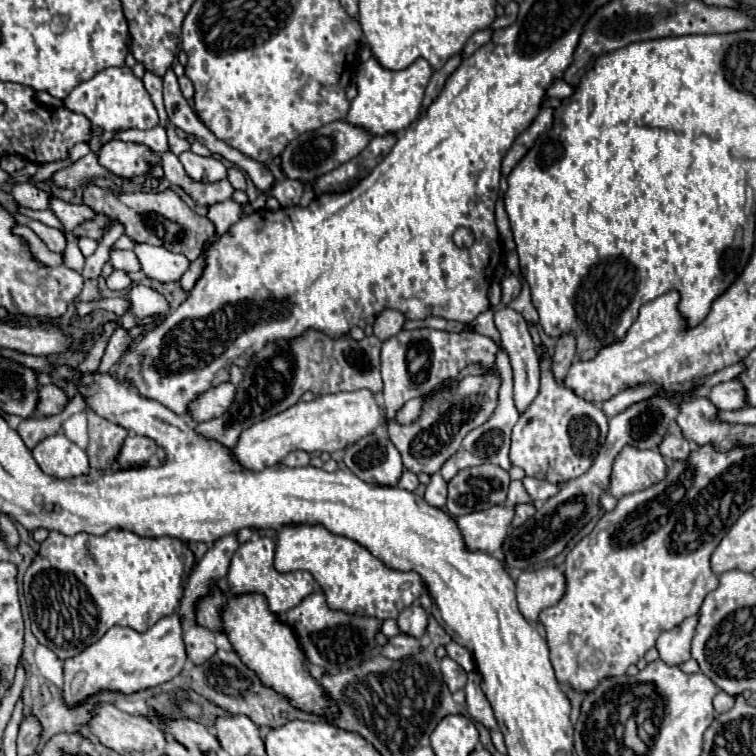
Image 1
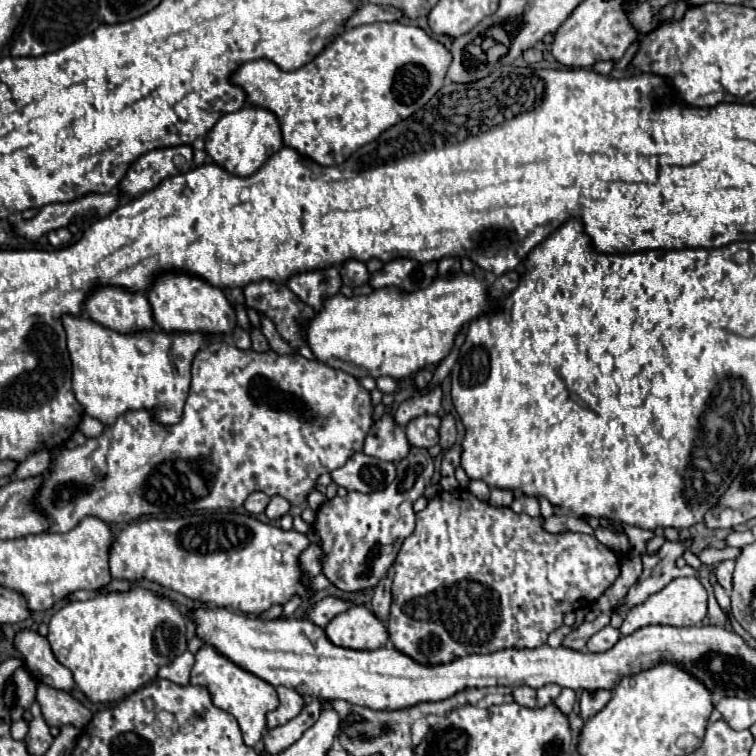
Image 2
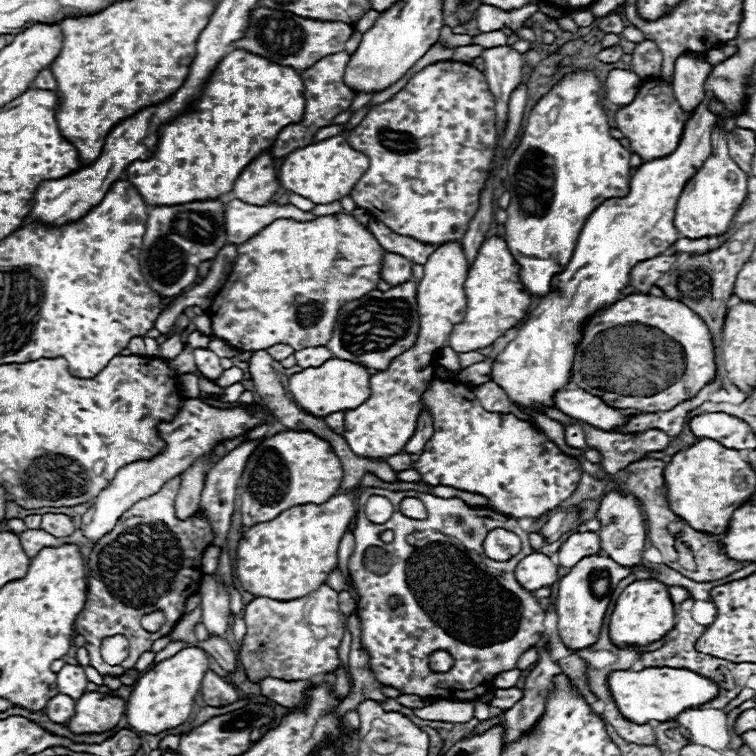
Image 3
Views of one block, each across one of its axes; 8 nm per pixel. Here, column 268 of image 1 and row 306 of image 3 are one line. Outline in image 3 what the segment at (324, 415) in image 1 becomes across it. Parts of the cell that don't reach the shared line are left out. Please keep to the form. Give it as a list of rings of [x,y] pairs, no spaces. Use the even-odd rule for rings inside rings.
[[[448,242],[430,254],[424,264],[424,278],[418,282],[416,300],[420,330],[416,344],[404,354],[396,356],[386,370],[380,370],[370,376],[370,398],[358,408],[344,412],[344,438],[350,444],[352,452],[364,458],[388,458],[388,454],[398,454],[416,430],[416,420],[420,414],[422,394],[428,390],[434,372],[430,372],[440,350],[448,342],[452,328],[464,320],[466,314],[466,258],[458,242]]]

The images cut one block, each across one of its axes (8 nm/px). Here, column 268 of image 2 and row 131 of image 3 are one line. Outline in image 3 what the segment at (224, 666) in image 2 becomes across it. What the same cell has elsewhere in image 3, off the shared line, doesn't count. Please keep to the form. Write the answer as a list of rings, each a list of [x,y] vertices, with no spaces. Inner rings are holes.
[[[704,98],[704,102],[698,106],[698,110],[694,112],[694,116],[686,122],[680,146],[664,156],[664,158],[656,158],[652,162],[644,162],[636,174],[630,180],[630,194],[626,198],[612,198],[604,204],[600,204],[586,220],[574,254],[568,262],[568,266],[564,268],[562,274],[558,274],[552,284],[560,290],[554,292],[546,298],[540,300],[538,308],[530,312],[528,320],[524,320],[518,336],[508,342],[508,346],[498,354],[498,358],[492,364],[492,372],[490,372],[490,380],[496,382],[510,398],[510,402],[524,406],[524,408],[536,408],[536,404],[544,404],[548,408],[554,408],[554,394],[560,390],[566,390],[566,386],[570,384],[572,378],[572,362],[576,356],[576,348],[582,342],[582,328],[584,324],[604,306],[614,304],[620,298],[620,292],[628,286],[630,282],[630,272],[632,266],[636,266],[636,262],[642,262],[644,258],[654,258],[656,254],[662,254],[664,250],[668,250],[668,246],[672,246],[672,242],[676,242],[676,238],[680,238],[676,226],[674,226],[674,212],[676,212],[676,202],[680,192],[684,190],[686,182],[696,174],[696,170],[706,162],[706,158],[710,156],[710,134],[712,134],[712,126],[716,124],[716,116],[710,114],[706,110],[708,98]]]

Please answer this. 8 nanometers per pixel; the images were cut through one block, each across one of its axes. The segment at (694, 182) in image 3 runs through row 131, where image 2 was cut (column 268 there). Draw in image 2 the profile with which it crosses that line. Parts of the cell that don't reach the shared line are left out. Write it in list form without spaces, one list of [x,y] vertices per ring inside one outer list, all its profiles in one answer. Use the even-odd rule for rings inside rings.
[[[278,686],[276,692],[280,698],[280,706],[276,710],[268,712],[268,728],[276,728],[280,724],[286,724],[288,720],[296,718],[304,708],[304,698],[296,690],[290,690],[286,686]]]

